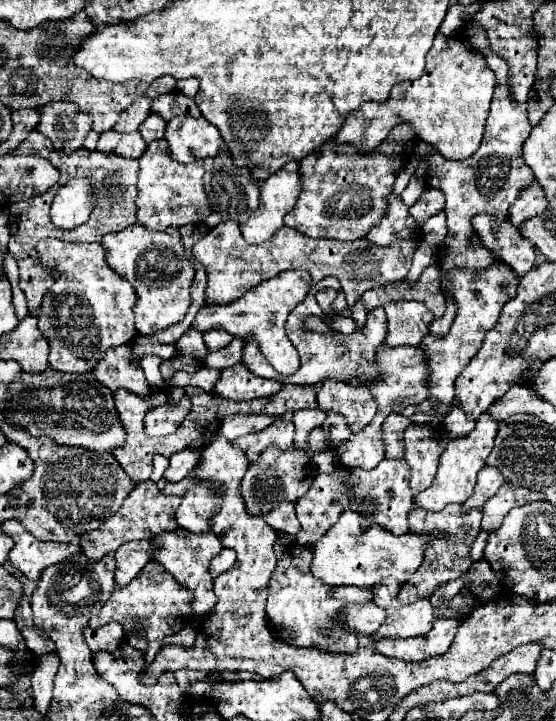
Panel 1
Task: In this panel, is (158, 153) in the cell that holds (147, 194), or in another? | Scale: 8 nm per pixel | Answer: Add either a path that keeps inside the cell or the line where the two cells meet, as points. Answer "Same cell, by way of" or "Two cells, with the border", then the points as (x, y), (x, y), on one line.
Same cell, by way of (145, 188)

